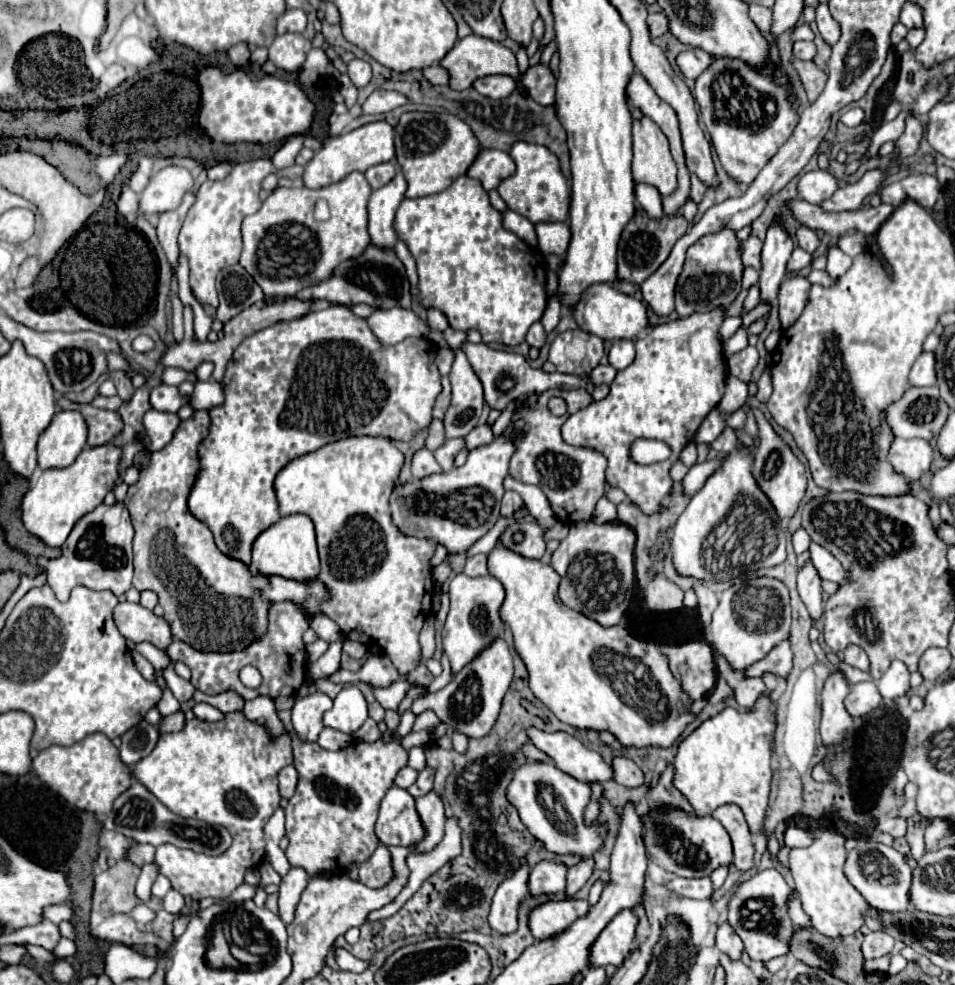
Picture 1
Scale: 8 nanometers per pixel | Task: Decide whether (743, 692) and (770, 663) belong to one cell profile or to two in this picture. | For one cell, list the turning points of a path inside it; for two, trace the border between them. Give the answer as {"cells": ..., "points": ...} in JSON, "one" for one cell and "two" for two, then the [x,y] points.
{"cells":"two","points":[[745,670],[745,675],[747,675],[748,678],[764,678]]}

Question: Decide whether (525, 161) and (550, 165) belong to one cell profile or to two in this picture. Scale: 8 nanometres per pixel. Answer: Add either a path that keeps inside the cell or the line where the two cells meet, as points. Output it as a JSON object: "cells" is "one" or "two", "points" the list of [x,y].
{"cells":"one","points":[[540,161],[552,159],[552,166]]}

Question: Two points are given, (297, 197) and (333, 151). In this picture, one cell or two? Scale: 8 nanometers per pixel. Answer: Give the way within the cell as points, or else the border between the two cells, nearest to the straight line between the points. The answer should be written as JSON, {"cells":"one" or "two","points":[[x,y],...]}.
{"cells":"two","points":[[304,186],[313,189],[323,188],[324,186],[340,182],[340,180],[343,180],[352,172],[365,173]]}

